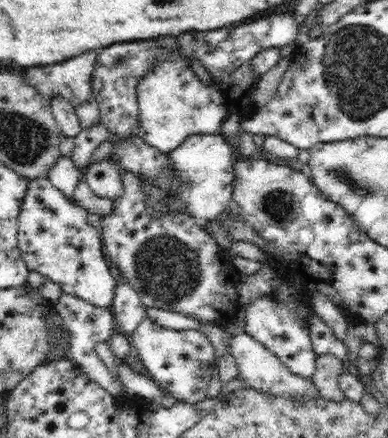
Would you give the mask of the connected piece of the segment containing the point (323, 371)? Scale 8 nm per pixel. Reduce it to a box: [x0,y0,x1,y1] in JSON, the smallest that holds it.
[311,354,353,403]

